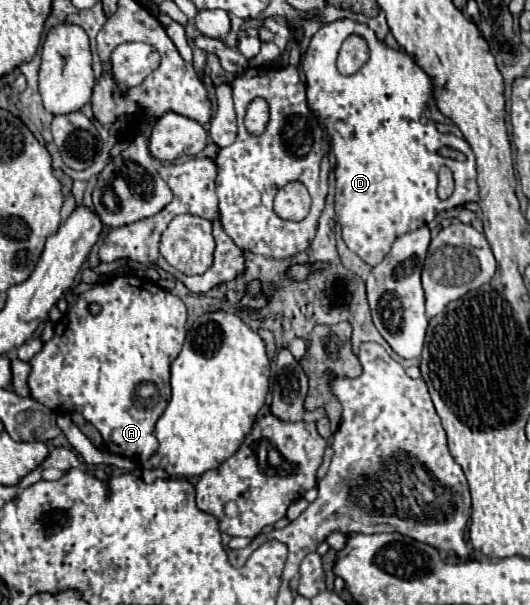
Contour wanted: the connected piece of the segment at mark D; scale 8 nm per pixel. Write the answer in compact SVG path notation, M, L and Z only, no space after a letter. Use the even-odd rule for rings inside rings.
M345 18L319 28L311 38L301 70L305 74L307 104L325 124L337 158L335 212L343 228L343 240L363 262L377 266L397 236L429 224L437 212L479 202L473 150L463 138L437 132L429 114L431 78L411 56L387 48L369 26ZM349 34L359 34L369 44L369 60L355 74L341 76L335 60ZM441 146L461 150L465 162L439 156ZM441 166L449 166L455 176L455 192L447 200L437 196L437 170Z

